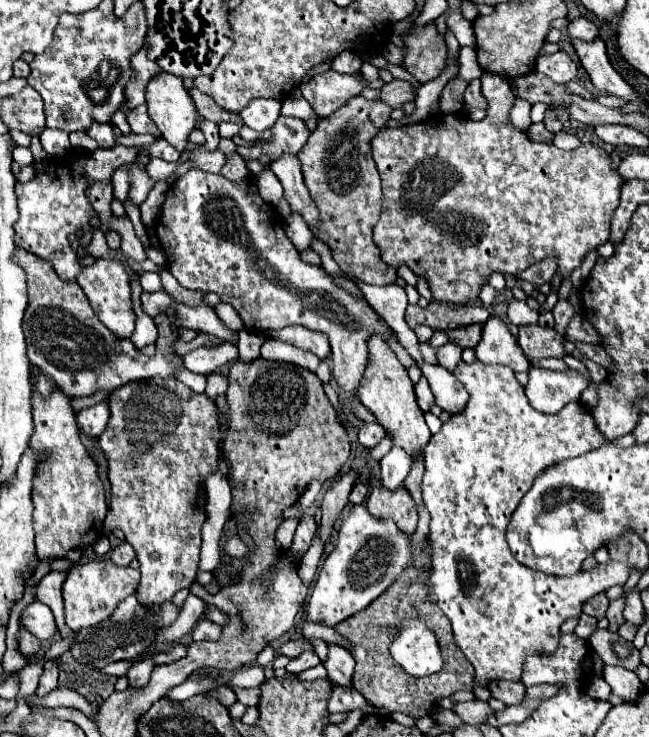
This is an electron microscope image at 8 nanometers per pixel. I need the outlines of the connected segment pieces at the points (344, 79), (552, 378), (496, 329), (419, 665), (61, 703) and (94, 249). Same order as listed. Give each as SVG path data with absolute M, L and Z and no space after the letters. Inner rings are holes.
M327 70L325 74L313 76L305 84L301 84L303 98L311 104L313 112L319 118L325 118L333 114L337 108L341 108L349 98L359 96L363 90L363 78L361 74L337 74L333 70Z
M531 368L525 394L535 410L545 414L557 414L565 404L581 400L583 390L589 384L591 378L577 370L553 372L543 368Z
M491 316L483 324L483 338L477 344L475 354L477 360L485 364L509 366L513 372L525 372L531 366L529 358L523 354L521 346L517 344L509 328L497 316Z
M413 618L403 620L403 630L391 644L391 656L411 676L427 676L439 670L439 646L433 632Z
M57 687L44 697L38 697L33 694L26 698L27 703L29 699L37 706L46 706L47 708L72 707L83 712L87 718L91 718L97 712L97 708L91 706L83 696L74 690L64 687Z
M93 218L93 220L91 220L91 226L93 226L93 240L91 240L91 244L85 248L87 254L93 256L93 258L119 258L119 256L115 256L115 254L109 250L109 246L107 246L99 218Z

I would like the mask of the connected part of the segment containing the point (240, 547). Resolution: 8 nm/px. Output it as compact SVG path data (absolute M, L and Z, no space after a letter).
M233 536L227 540L225 544L225 552L231 556L231 558L245 558L247 556L247 546L241 542L241 538Z

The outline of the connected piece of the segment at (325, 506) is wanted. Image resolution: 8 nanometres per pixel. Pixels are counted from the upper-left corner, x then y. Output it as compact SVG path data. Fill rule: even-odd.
M347 472L347 474L339 476L331 484L331 488L325 492L323 502L321 502L323 516L321 516L321 526L319 526L319 540L323 546L329 542L331 532L333 532L333 524L341 516L345 504L349 502L347 498L349 498L349 492L351 492L353 484L357 482L357 478L359 478L357 472Z

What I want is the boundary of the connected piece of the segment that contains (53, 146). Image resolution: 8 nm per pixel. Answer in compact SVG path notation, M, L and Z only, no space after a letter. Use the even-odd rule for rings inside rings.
M45 128L39 138L41 138L41 144L49 156L65 156L71 150L67 132L61 132L55 128Z

